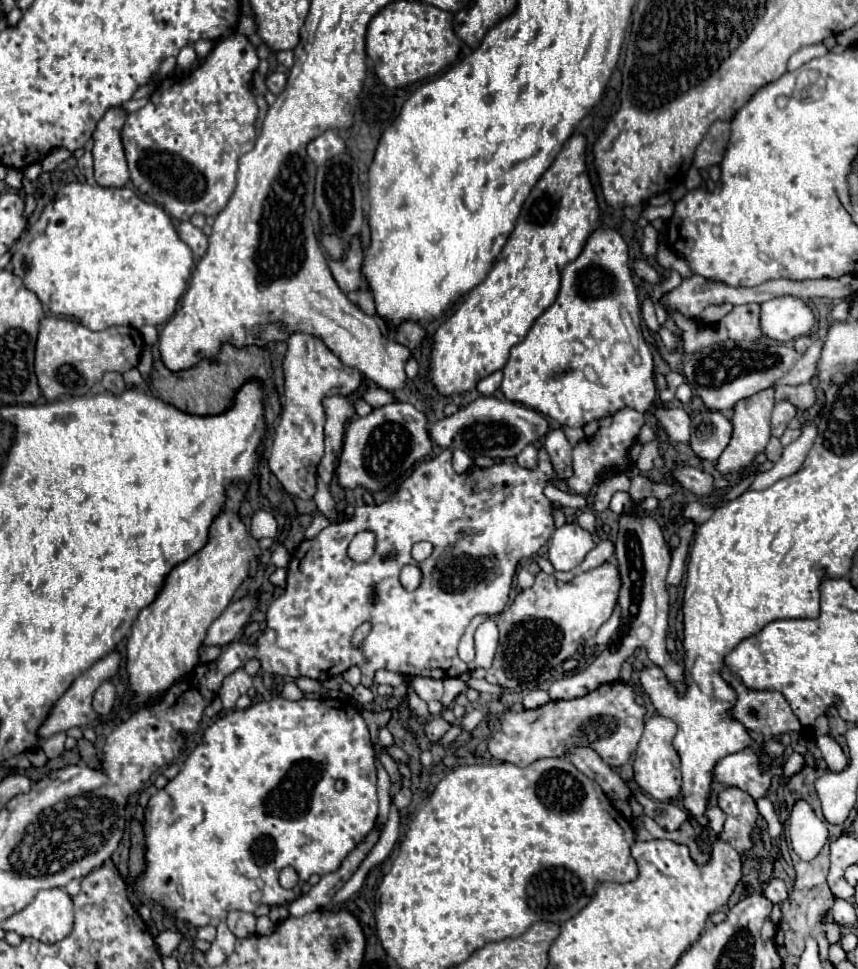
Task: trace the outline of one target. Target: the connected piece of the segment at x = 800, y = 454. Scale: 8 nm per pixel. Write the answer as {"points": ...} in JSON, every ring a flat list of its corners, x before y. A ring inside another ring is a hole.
{"points":[[813,423,803,425,799,439,795,439,791,445,787,445,783,449,781,459,769,471,763,471,763,473,759,473,755,477,755,481,751,483,751,489,757,489,757,491,759,489,767,489,775,481,779,481,779,479,789,477,791,473,795,473,803,465,809,449,811,449,811,445,815,441,815,435,817,435,817,427]]}

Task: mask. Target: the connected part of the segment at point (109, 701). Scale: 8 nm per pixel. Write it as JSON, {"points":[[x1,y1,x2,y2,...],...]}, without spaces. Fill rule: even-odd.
{"points":[[105,681,99,685,99,689,93,695,93,709,99,715,109,715,109,711,113,709,113,703,115,703,115,687,109,681]]}

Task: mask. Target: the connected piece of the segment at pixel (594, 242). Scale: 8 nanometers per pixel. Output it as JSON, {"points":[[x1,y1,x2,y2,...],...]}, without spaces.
{"points":[[595,229,581,255,565,265,555,303,533,323,527,337,511,349,499,389,509,401,535,409,563,427,583,427,623,407,637,409,639,413,649,411,657,397,653,357,641,333,641,307,629,269,629,249,615,229]]}

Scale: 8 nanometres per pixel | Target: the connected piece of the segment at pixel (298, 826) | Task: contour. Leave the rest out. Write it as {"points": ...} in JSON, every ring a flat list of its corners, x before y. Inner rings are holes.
{"points":[[275,697,271,701,253,703,247,709,233,711,223,715,205,731,203,743,199,743,193,753,187,757,183,769,175,779,171,779,161,791,157,791,145,809,145,843,147,843,147,871,139,877,139,885,143,893,161,909,175,915,177,919,187,921,193,927,201,925,217,925,225,921,227,911,249,911,253,913,259,905,285,905,299,897,303,883,309,881,311,875,327,875,339,869,343,859,365,841,367,833,375,827,377,821,377,769,375,769,375,751,369,739,369,729,353,703,341,699,301,699,301,701,287,701,283,697],[345,779,345,789,337,791,335,783],[285,867,293,867,299,873,299,885,293,889,283,889,279,885,279,871]]}

